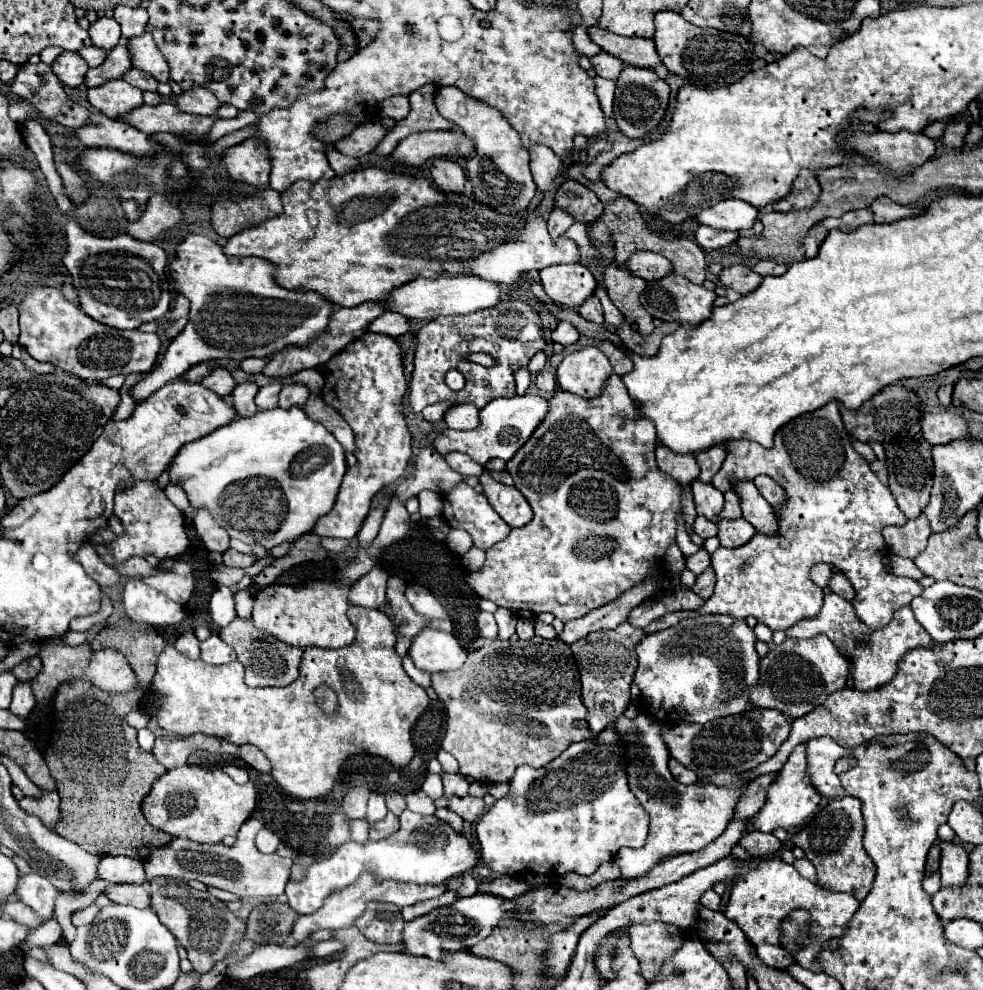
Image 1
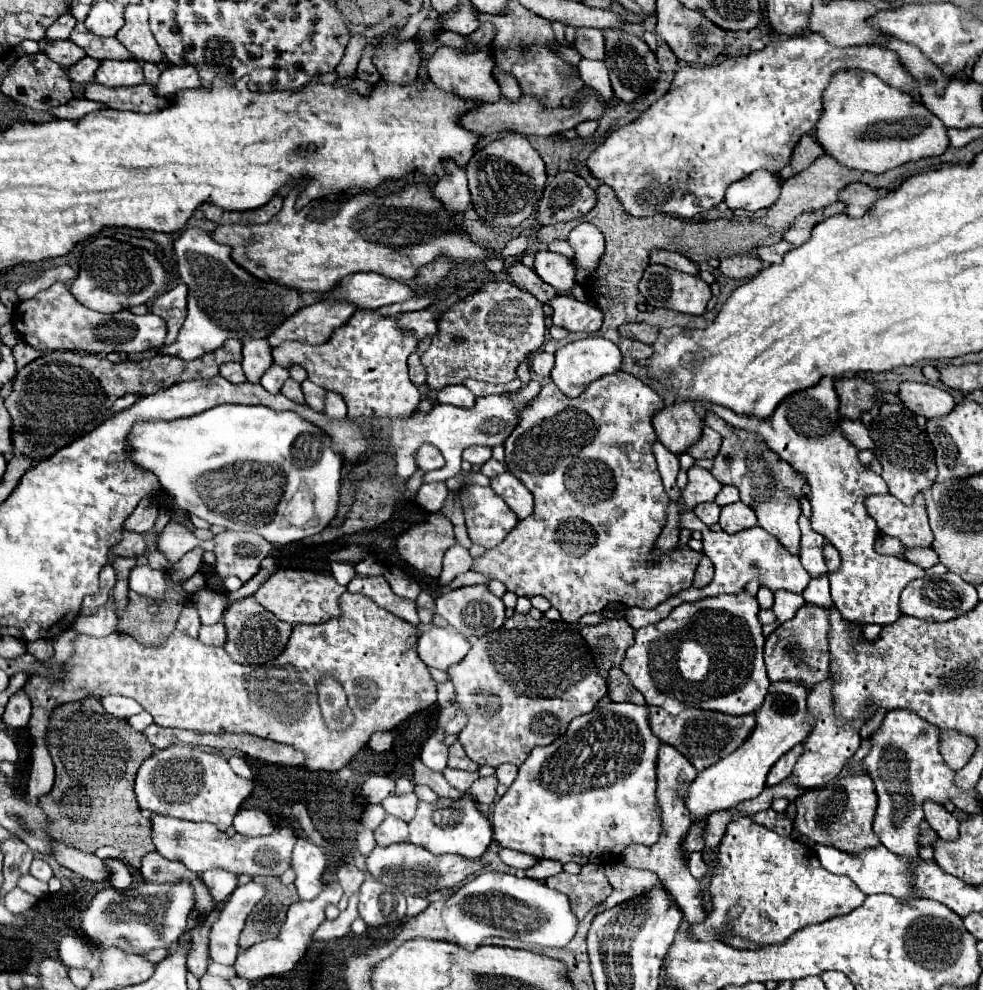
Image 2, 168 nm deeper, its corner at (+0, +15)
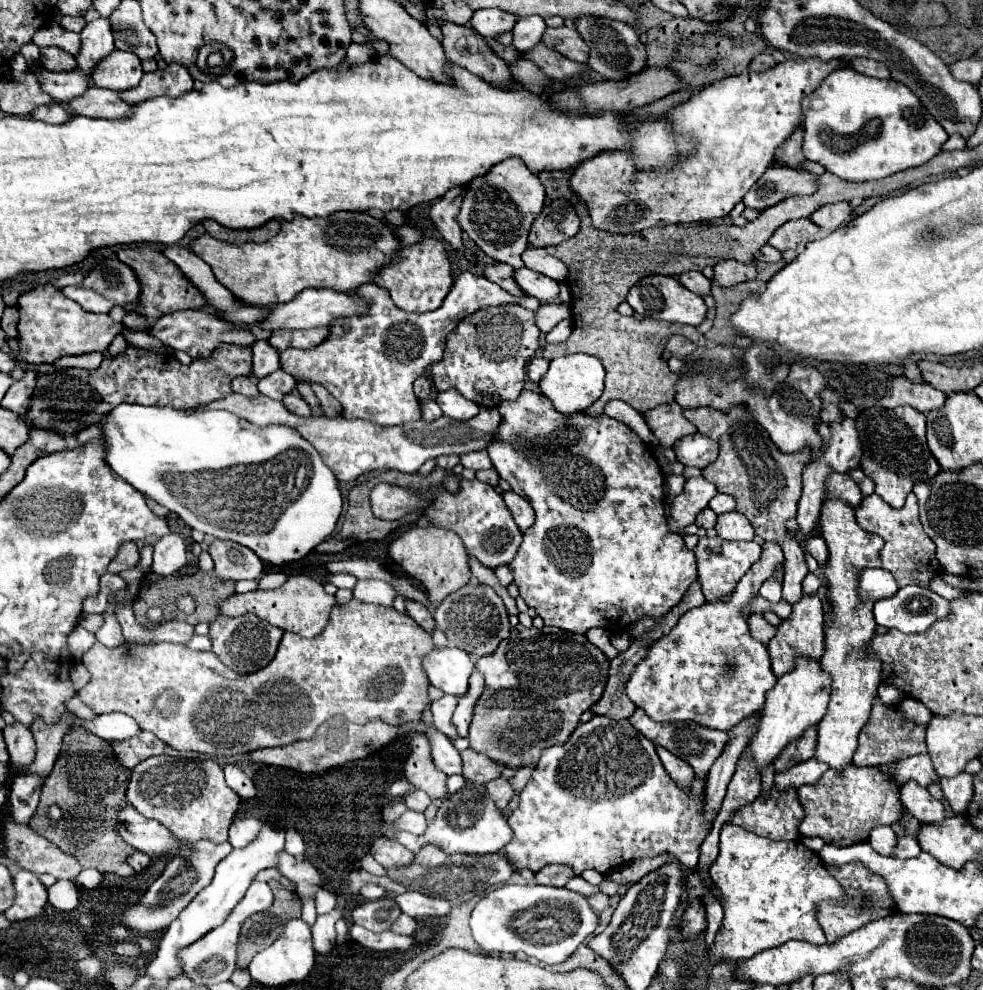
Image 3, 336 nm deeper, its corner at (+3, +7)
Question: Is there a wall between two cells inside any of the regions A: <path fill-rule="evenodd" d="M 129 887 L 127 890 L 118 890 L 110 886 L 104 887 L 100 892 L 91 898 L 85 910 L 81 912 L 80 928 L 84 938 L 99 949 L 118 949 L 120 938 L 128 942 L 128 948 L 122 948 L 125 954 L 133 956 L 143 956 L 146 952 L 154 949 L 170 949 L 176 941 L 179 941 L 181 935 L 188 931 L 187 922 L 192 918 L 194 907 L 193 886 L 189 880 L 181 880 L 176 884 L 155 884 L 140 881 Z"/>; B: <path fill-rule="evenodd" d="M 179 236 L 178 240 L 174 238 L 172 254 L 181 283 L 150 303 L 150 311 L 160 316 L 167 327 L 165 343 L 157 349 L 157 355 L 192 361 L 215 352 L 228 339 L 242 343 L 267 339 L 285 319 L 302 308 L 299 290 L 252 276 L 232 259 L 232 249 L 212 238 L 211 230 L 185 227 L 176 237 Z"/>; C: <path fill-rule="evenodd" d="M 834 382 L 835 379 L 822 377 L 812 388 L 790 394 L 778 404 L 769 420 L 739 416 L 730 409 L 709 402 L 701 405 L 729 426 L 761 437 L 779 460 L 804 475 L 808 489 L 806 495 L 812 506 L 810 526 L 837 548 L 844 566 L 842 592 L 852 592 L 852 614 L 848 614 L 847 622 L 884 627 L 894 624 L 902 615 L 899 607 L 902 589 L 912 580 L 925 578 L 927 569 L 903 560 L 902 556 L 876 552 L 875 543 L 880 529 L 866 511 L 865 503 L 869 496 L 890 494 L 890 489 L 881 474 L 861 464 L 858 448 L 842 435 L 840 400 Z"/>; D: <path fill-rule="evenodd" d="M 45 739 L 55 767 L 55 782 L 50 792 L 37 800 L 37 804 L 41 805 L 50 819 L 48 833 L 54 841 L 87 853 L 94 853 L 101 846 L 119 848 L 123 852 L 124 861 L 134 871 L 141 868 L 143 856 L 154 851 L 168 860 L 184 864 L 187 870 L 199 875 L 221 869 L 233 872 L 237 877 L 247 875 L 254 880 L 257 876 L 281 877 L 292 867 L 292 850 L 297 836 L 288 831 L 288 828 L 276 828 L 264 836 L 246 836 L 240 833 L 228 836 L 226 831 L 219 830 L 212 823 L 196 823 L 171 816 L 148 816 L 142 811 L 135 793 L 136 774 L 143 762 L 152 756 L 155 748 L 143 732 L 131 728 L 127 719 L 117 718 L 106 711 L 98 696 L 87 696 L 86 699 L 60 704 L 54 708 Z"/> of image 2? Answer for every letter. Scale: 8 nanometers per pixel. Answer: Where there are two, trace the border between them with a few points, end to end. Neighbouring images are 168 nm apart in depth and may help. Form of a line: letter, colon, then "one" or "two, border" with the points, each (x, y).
A: one
B: two, border (181, 283), (187, 287), (186, 314), (175, 339), (170, 343), (165, 343)
C: one
D: two, border (150, 816), (151, 840), (155, 850)

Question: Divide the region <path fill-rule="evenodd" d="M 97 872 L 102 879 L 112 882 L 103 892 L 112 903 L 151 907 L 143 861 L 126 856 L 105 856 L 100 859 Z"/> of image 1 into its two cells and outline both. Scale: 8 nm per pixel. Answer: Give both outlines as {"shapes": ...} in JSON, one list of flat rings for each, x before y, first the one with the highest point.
{"shapes":[[[105,856,97,865,98,876,112,884,147,883,143,861,126,856]],[[148,883,141,885,112,884,110,887,106,887,103,893,115,904,131,905,138,908,151,907]]]}

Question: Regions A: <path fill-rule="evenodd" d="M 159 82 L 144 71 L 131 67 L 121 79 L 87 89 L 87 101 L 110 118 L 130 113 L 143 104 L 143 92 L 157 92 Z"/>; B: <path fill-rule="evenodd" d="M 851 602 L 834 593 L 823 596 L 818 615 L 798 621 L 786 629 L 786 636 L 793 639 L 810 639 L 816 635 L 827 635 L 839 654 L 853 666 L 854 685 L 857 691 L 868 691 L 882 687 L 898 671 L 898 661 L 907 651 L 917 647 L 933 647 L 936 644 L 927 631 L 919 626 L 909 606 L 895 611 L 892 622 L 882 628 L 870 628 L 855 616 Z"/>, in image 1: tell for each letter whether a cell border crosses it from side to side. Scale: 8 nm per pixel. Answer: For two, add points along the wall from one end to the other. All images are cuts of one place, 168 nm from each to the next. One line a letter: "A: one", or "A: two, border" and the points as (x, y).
A: two, border (121, 78), (136, 86), (142, 92)
B: one

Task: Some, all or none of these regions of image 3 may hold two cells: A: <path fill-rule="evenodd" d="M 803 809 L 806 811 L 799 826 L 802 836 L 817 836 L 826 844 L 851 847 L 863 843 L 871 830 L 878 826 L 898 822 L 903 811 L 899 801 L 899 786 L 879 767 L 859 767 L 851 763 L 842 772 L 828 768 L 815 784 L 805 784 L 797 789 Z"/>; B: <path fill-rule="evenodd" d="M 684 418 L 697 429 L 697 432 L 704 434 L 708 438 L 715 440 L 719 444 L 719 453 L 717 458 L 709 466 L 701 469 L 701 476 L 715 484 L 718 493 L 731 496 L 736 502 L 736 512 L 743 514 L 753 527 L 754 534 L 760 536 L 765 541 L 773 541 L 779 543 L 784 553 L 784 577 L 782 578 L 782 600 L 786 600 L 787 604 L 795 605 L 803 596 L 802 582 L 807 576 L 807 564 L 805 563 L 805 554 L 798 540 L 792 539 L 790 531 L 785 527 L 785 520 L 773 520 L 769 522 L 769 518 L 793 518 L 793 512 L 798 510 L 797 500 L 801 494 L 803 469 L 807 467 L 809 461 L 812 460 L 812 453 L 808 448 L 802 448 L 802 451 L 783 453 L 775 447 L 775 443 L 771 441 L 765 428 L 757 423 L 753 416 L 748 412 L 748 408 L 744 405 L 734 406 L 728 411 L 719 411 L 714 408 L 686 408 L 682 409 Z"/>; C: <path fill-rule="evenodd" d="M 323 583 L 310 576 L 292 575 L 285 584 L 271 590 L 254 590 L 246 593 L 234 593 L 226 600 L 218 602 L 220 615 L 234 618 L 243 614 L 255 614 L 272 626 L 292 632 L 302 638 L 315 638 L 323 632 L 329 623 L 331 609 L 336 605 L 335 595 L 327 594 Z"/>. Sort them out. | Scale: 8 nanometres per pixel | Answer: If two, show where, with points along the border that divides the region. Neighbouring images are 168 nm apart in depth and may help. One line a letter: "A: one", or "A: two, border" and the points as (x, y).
A: one
B: one
C: one

